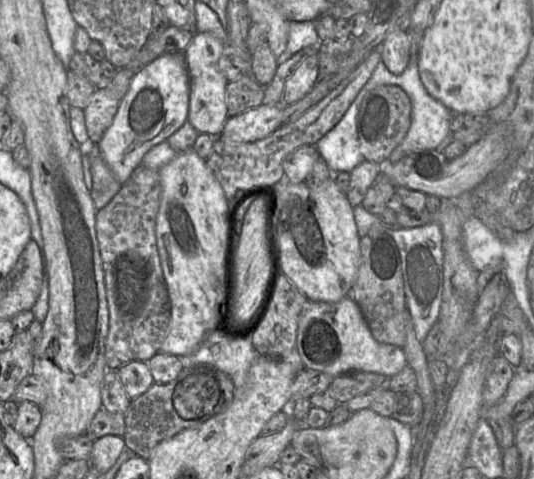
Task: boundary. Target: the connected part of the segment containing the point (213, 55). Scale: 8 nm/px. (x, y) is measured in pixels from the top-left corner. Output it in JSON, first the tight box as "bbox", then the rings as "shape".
{"bbox":[184,32,229,137],"shape":[[[207,32],[195,33],[185,49],[184,59],[190,77],[188,121],[200,133],[218,137],[229,118],[226,103],[228,80],[221,72],[218,62],[225,44]]]}

